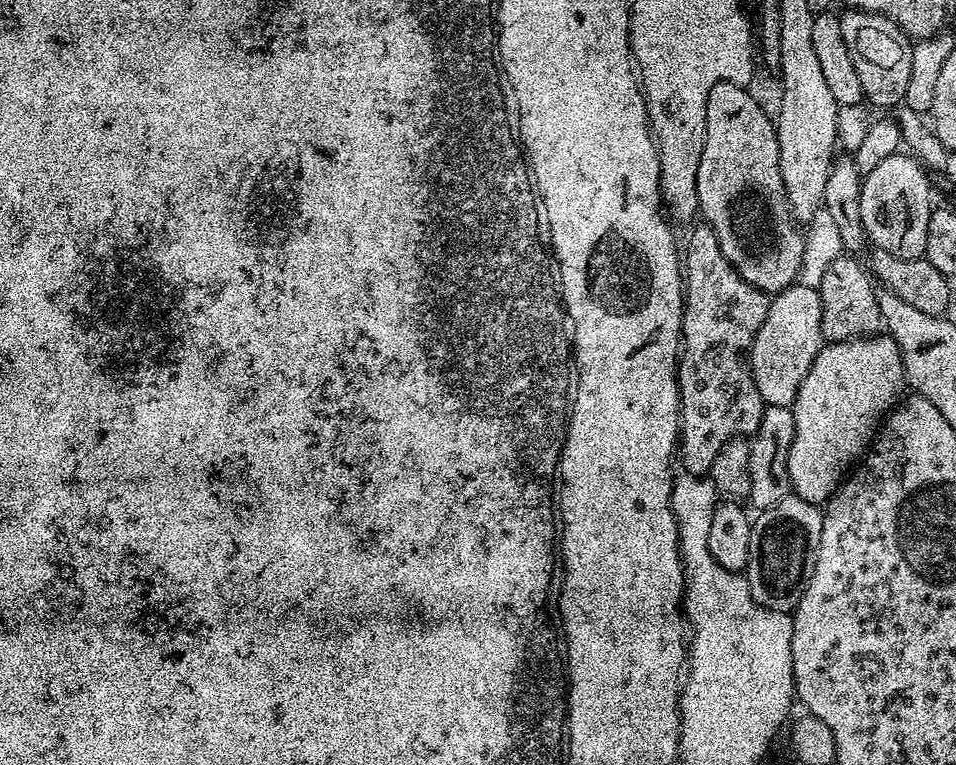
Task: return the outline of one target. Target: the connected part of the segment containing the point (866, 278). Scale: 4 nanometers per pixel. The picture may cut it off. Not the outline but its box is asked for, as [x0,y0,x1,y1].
[818,254,882,340]

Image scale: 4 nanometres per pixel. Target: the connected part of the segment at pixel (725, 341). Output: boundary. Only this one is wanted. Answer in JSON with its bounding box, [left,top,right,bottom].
[678,222,769,477]

